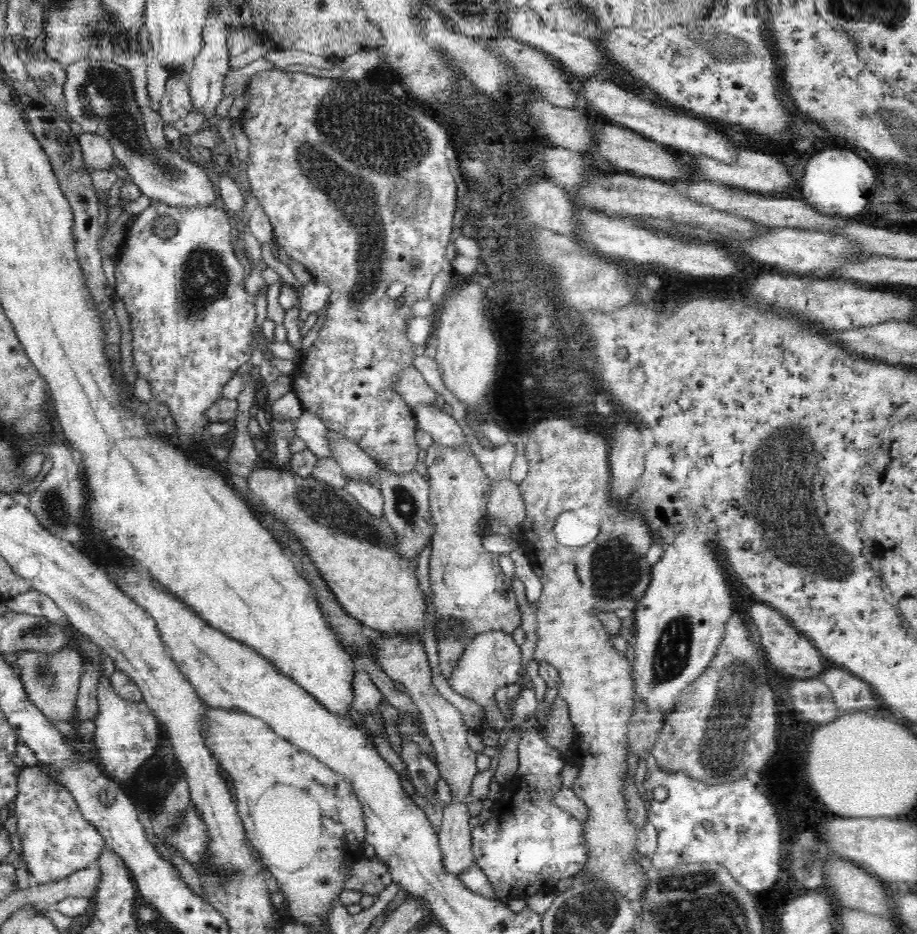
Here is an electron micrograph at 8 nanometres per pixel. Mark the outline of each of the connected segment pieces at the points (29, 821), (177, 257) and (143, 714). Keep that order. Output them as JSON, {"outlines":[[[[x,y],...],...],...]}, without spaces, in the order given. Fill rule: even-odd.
{"outlines":[[[[37,765],[26,766],[18,774],[15,806],[17,833],[24,847],[23,865],[26,866],[28,874],[33,876],[32,883],[40,884],[64,878],[77,870],[85,869],[89,862],[101,856],[105,847],[102,835],[80,812],[76,799],[66,786],[58,786]]],[[[151,200],[148,206],[141,213],[137,214],[137,219],[133,222],[129,231],[128,239],[123,243],[119,250],[118,264],[115,269],[116,288],[115,292],[123,300],[124,306],[128,312],[130,319],[130,332],[132,334],[132,364],[136,370],[138,378],[145,379],[150,384],[152,398],[157,402],[161,402],[168,407],[170,415],[174,417],[177,426],[177,442],[185,450],[201,450],[201,454],[209,454],[209,458],[213,455],[217,448],[217,441],[212,438],[204,426],[210,424],[209,420],[203,415],[206,410],[214,402],[218,402],[223,396],[224,385],[230,377],[235,374],[236,369],[244,367],[246,362],[252,356],[252,350],[249,347],[251,341],[251,333],[256,320],[256,296],[250,295],[244,287],[245,272],[240,260],[240,253],[236,250],[235,234],[233,232],[233,223],[231,216],[221,208],[215,205],[206,206],[203,209],[185,209],[177,206],[168,206],[163,202]],[[159,216],[171,216],[175,221],[176,234],[170,238],[158,237],[153,230],[153,224]]],[[[109,678],[100,680],[97,700],[100,714],[94,722],[94,741],[98,747],[100,759],[102,759],[103,771],[112,779],[130,782],[136,771],[156,752],[160,722],[145,700],[139,703],[130,703],[119,697],[114,692]]]]}

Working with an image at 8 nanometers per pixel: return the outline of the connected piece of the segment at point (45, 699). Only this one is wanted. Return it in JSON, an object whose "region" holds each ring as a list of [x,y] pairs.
{"region":[[[74,645],[54,652],[52,656],[22,652],[18,667],[22,669],[21,683],[28,693],[30,701],[34,703],[48,717],[50,722],[73,722],[76,717],[76,695],[79,678],[86,659]]]}

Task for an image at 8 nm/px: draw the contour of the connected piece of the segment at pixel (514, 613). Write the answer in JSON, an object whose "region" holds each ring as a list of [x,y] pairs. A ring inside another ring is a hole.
{"region":[[[438,441],[431,442],[426,454],[426,468],[428,469],[428,485],[430,506],[435,532],[430,540],[431,556],[429,560],[429,583],[433,590],[432,605],[440,617],[440,637],[437,644],[440,662],[438,667],[447,678],[456,668],[456,663],[463,653],[464,647],[477,634],[501,630],[508,634],[520,626],[522,613],[518,609],[515,591],[511,587],[511,580],[500,570],[498,565],[499,554],[488,552],[484,548],[484,535],[488,533],[488,503],[490,499],[491,479],[485,474],[479,459],[474,455],[468,443],[460,443],[460,446],[445,446]],[[454,618],[464,618],[467,622],[468,638],[455,640],[444,633],[444,626]]]}

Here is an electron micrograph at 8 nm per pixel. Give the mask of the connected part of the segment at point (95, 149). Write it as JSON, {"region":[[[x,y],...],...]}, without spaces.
{"region":[[[82,132],[77,137],[86,169],[110,170],[117,163],[108,138],[96,132]]]}

